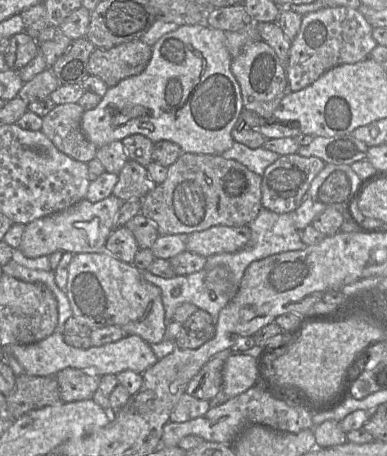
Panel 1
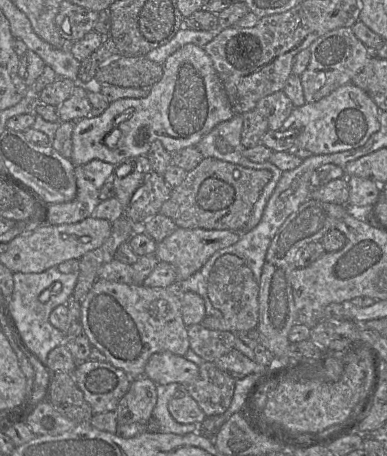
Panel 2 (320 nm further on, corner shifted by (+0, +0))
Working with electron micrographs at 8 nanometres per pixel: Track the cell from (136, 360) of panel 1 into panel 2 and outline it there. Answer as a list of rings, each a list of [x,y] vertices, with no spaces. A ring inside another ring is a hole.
[[[161,351],[149,358],[143,376],[147,376],[156,384],[165,385],[177,382],[188,385],[198,378],[199,366],[184,356],[170,351]]]

